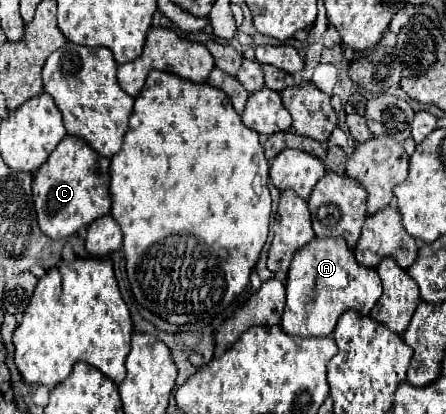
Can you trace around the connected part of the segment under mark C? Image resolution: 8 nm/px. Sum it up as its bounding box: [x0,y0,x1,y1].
[33,136,109,240]

